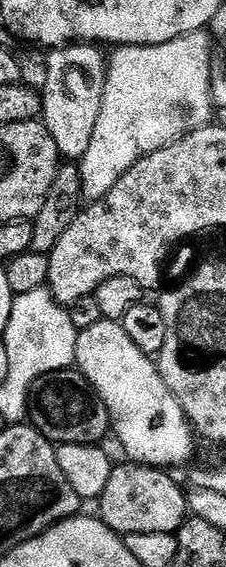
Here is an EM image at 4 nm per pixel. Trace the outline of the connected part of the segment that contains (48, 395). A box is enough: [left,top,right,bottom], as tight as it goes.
[27,369,112,445]

